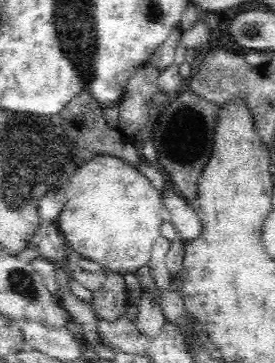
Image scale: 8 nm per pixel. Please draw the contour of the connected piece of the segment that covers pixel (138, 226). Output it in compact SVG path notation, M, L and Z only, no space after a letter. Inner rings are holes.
M97 156L80 165L77 171L63 185L66 203L55 222L64 237L69 251L78 253L82 259L103 265L105 269L126 273L134 273L139 267L150 261L151 247L160 235L164 208L161 193L153 187L136 166L113 156Z

